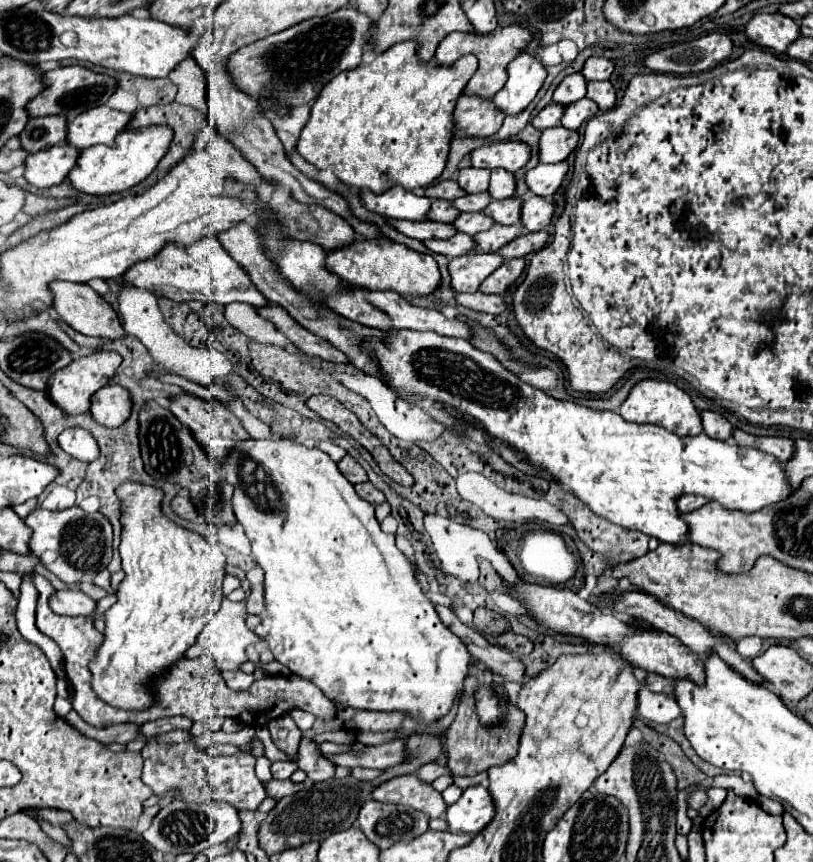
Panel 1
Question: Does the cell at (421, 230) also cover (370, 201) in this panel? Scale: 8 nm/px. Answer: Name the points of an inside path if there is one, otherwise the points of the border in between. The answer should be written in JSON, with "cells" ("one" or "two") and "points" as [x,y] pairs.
{"cells":"two","points":[[387,218],[413,222],[426,220]]}

